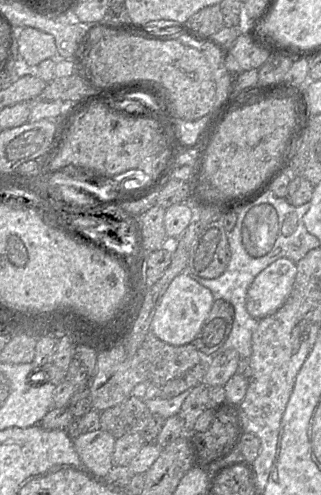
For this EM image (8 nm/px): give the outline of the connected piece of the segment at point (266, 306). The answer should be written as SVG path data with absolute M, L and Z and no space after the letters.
M280 258L256 275L245 297L251 317L261 320L284 305L293 288L296 266L292 260Z

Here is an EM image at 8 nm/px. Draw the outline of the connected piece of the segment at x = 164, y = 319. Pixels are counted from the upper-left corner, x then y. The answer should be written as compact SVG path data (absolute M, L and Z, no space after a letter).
M186 271L177 275L158 299L150 324L150 331L161 341L182 346L191 344L214 302L209 289L199 284Z

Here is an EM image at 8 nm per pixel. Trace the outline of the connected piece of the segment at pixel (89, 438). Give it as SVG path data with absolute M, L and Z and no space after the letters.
M101 429L83 432L73 441L83 465L97 477L106 477L114 466L113 452L116 438L113 433Z

